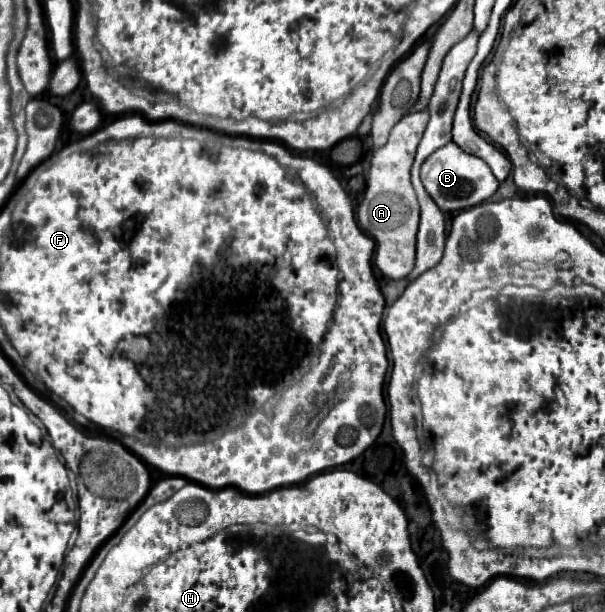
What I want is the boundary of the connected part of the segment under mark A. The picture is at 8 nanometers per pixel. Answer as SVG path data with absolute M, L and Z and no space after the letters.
M418 111L418 113L404 115L394 125L394 129L390 131L388 143L382 149L376 149L372 155L366 189L356 211L360 229L376 241L374 263L388 279L404 279L414 267L420 207L410 183L410 167L412 167L420 137L426 129L426 123L428 123L428 113Z

